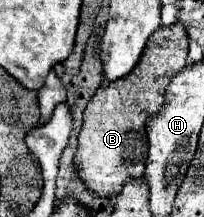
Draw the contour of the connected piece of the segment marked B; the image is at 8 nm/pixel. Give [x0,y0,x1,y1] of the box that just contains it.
[74,22,188,198]

